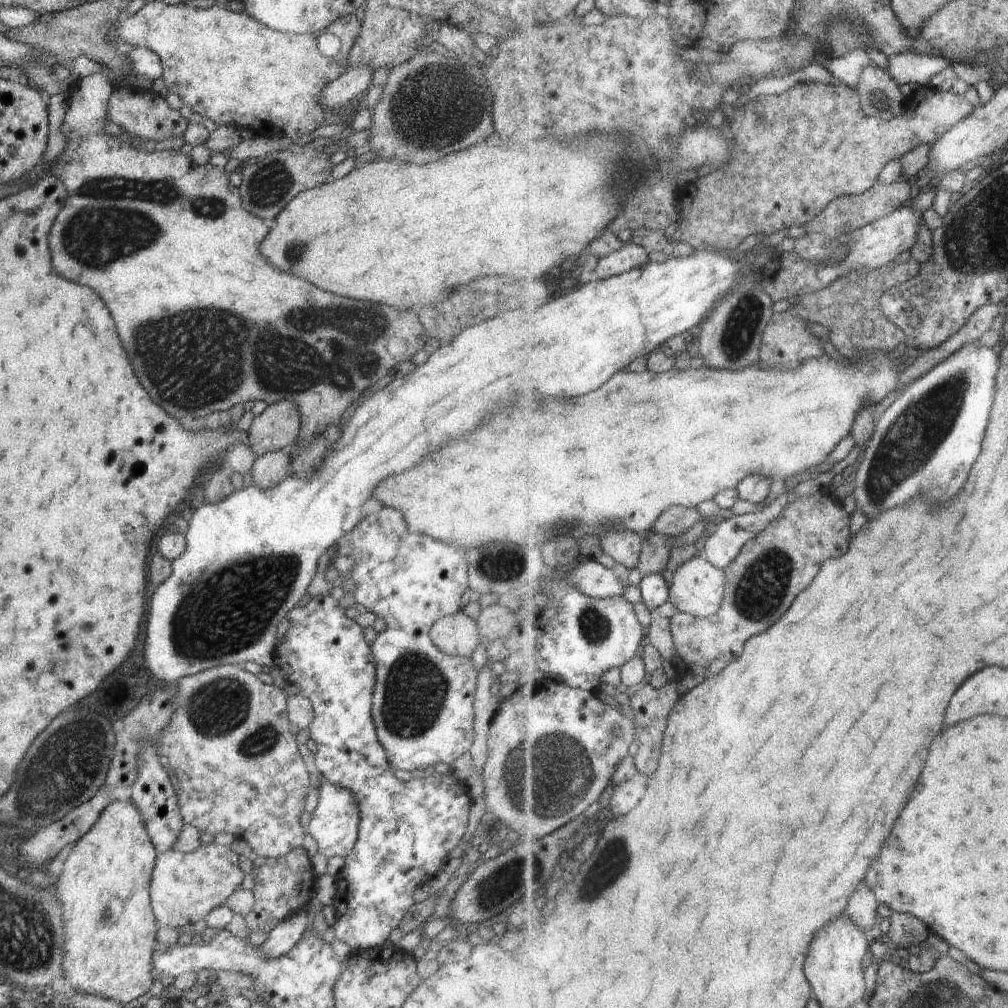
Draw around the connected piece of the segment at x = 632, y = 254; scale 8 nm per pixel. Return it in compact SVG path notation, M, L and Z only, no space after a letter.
M631 240L610 256L599 260L596 276L600 279L617 277L631 270L641 269L648 265L650 261L649 250Z

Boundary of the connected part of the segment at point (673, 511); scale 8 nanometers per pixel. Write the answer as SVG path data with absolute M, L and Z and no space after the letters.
M674 505L658 518L653 532L676 537L684 534L688 528L694 528L694 524L702 520L705 518L699 507L690 509L682 505Z

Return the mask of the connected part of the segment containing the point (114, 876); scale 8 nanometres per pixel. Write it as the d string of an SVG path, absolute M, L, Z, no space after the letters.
M117 801L106 807L100 814L94 826L73 846L65 865L64 873L57 878L56 900L60 900L62 906L62 916L64 916L64 926L66 926L66 940L64 940L63 961L61 964L63 970L62 978L68 982L76 993L84 993L87 995L96 995L103 999L114 999L119 1003L132 1002L136 998L140 998L143 994L149 992L150 987L155 979L152 974L155 972L153 967L153 954L158 946L157 930L150 898L150 881L151 872L157 859L158 852L154 848L150 837L146 832L146 827L138 809L134 803L123 803Z

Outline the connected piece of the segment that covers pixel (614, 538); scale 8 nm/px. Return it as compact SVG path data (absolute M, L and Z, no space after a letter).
M613 532L602 539L605 552L624 565L631 572L638 570L642 557L646 535L633 532Z

